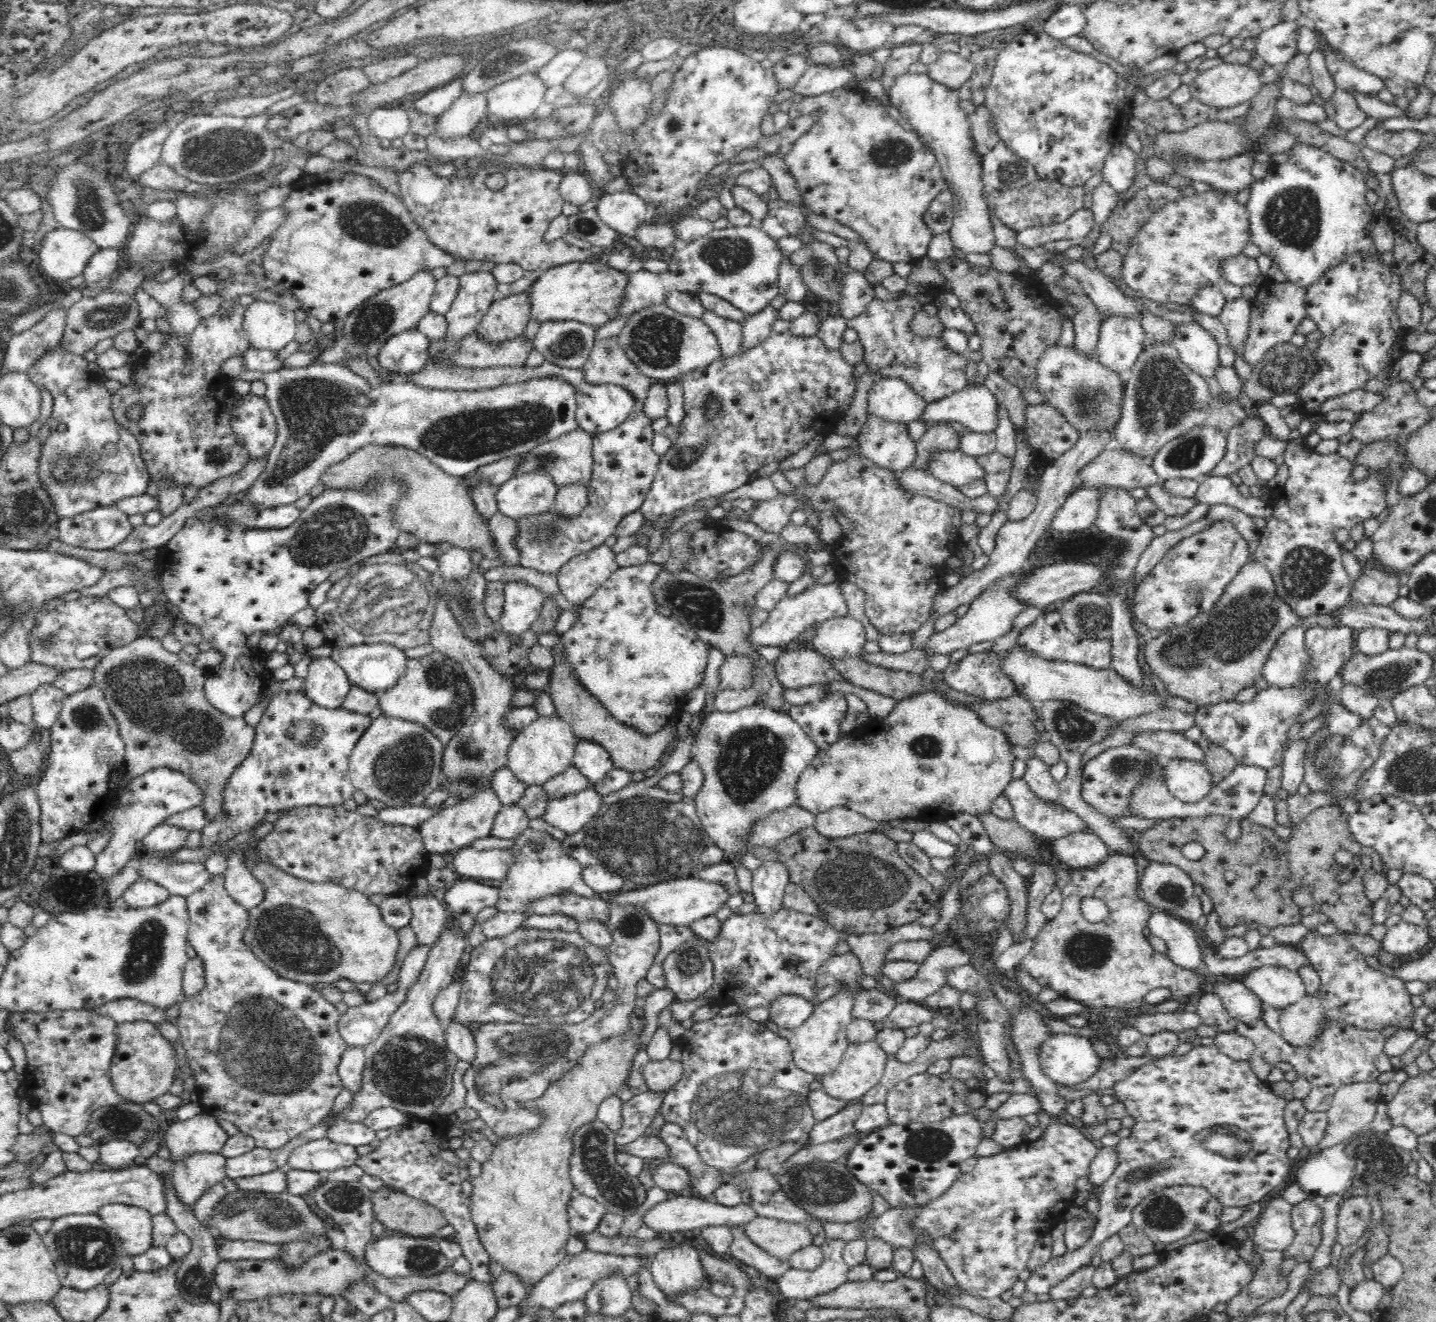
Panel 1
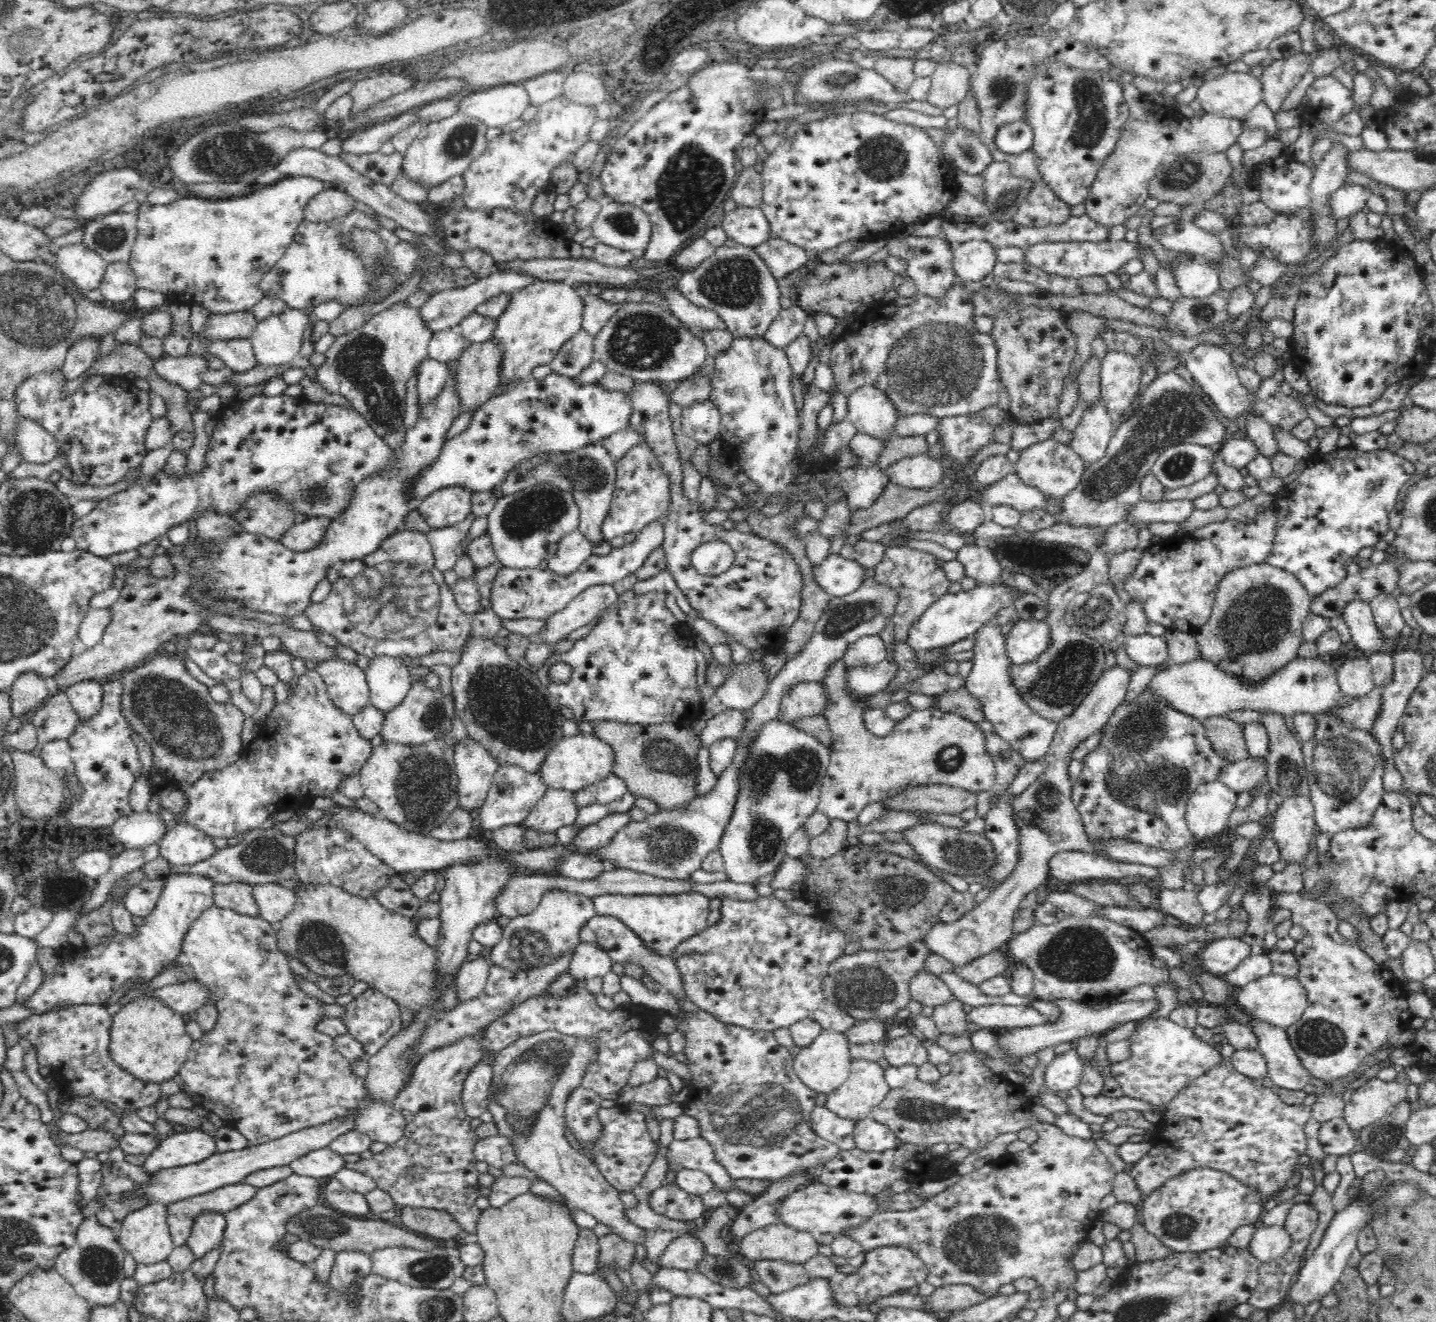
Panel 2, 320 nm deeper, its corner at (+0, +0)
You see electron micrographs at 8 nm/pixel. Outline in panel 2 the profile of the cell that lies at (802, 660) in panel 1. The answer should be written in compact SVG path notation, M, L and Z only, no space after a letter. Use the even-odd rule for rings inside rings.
M800 682L782 698L778 718L794 724L806 716L818 716L827 704L827 692L821 682Z

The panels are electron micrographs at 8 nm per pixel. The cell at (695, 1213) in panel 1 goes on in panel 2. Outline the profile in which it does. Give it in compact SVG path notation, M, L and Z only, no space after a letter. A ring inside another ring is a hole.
M810 1182L810 1184L804 1186L804 1188L800 1188L800 1190L790 1194L788 1198L784 1198L782 1203L783 1204L779 1207L781 1223L803 1232L810 1232L815 1239L822 1234L831 1234L836 1237L850 1233L862 1227L863 1223L868 1222L870 1218L873 1218L873 1215L880 1212L879 1203L876 1201L875 1195L850 1192L846 1189L826 1186L820 1182Z

